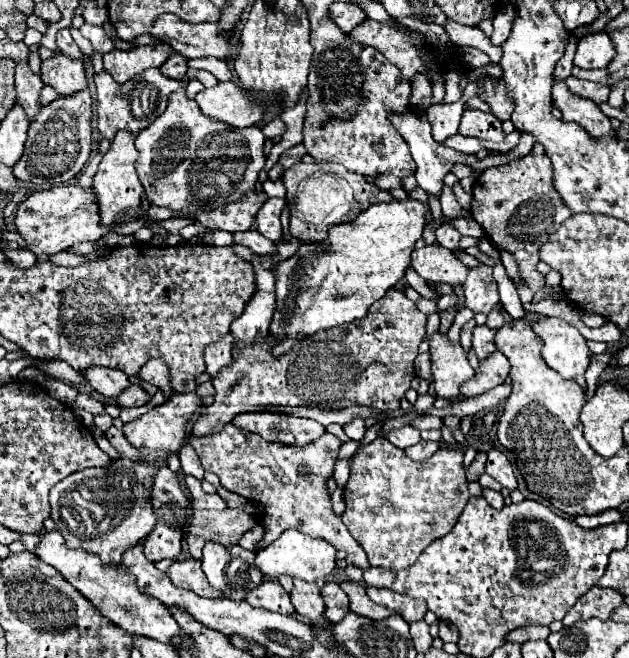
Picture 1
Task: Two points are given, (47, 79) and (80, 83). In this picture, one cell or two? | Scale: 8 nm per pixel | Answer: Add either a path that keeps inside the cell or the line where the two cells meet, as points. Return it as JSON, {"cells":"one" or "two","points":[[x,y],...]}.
{"cells":"one","points":[[64,80]]}

